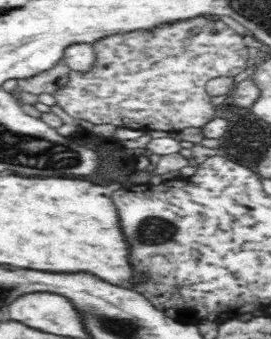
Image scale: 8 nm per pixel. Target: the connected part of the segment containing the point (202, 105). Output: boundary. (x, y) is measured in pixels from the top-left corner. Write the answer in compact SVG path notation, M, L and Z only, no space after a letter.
M200 17L200 20L190 19L188 24L176 24L176 28L160 28L160 32L152 31L152 36L144 36L144 31L134 31L132 36L112 36L112 40L104 40L104 44L96 43L95 61L88 72L76 72L72 70L68 74L66 86L58 88L52 92L55 102L60 108L63 108L76 121L88 121L94 125L112 124L116 127L134 128L134 130L154 130L179 132L185 128L202 129L210 120L214 118L216 107L210 101L211 96L205 89L205 84L217 76L231 76L241 78L246 74L246 62L248 62L248 47L244 45L244 36L236 33L221 20L208 20Z

